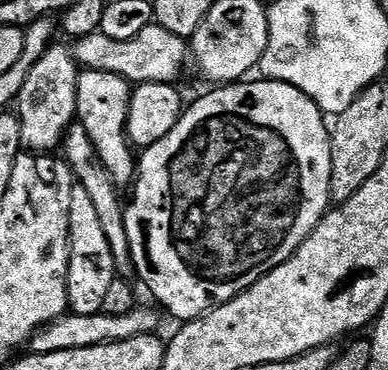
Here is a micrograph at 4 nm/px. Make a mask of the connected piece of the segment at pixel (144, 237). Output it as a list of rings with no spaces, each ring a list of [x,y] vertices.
[[[262,77],[256,79],[256,83],[236,81],[211,89],[208,95],[201,96],[192,107],[190,104],[184,110],[177,125],[173,125],[173,133],[169,133],[169,137],[161,137],[157,145],[146,148],[137,159],[137,174],[133,190],[130,192],[131,203],[129,199],[125,207],[125,233],[129,233],[133,271],[136,276],[139,274],[140,281],[151,290],[152,297],[156,299],[154,302],[164,312],[167,310],[173,318],[179,319],[178,321],[199,319],[202,315],[209,314],[214,307],[233,301],[243,291],[247,291],[257,281],[261,281],[261,277],[277,269],[277,265],[284,263],[306,241],[309,233],[313,233],[313,229],[322,221],[333,203],[331,132],[328,120],[318,105],[305,93],[301,93],[301,89],[276,79]]]

